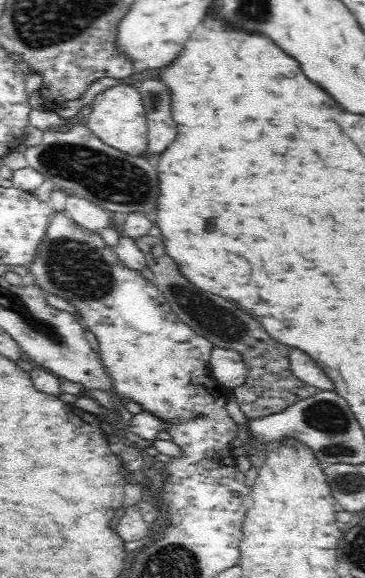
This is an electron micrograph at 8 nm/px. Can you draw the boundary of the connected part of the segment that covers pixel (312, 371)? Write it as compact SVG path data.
M291 348L288 357L292 374L306 384L306 387L315 387L320 391L334 390L331 378L327 378L325 372L307 354L303 354L303 351Z

